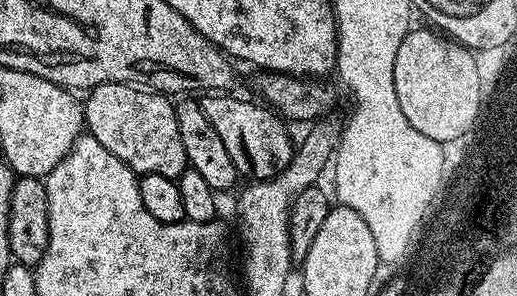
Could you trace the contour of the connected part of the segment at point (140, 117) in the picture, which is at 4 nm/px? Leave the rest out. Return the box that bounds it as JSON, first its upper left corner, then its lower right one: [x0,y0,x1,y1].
[84,81,187,179]

